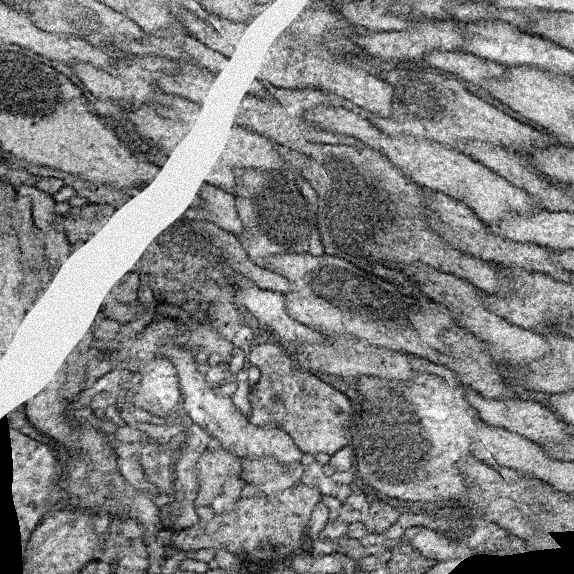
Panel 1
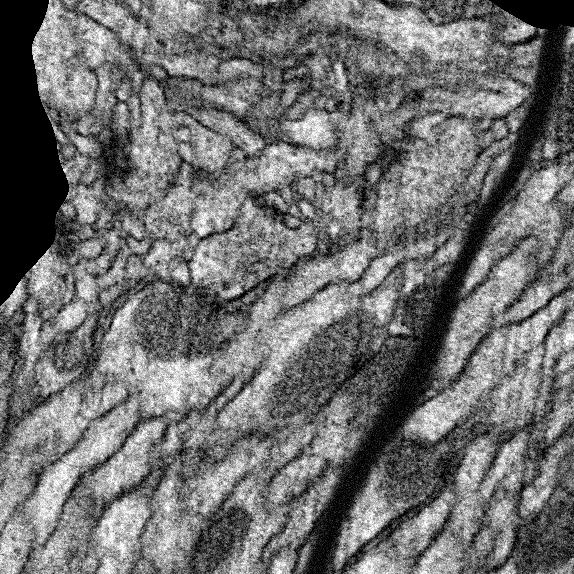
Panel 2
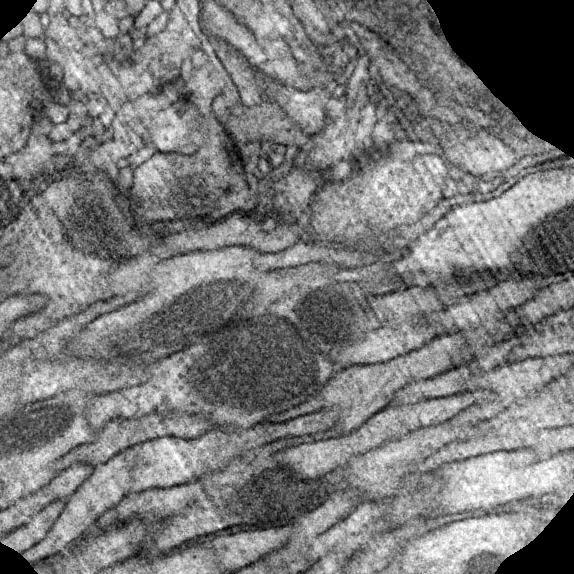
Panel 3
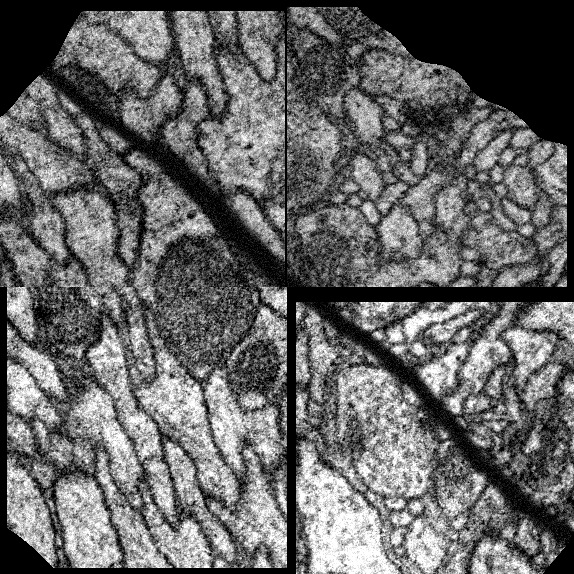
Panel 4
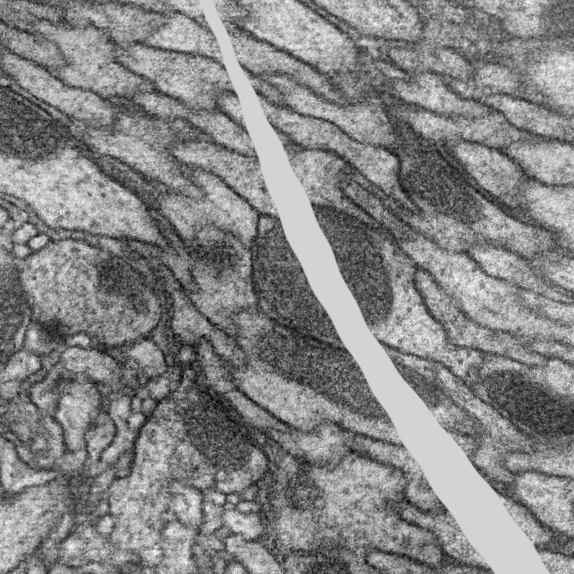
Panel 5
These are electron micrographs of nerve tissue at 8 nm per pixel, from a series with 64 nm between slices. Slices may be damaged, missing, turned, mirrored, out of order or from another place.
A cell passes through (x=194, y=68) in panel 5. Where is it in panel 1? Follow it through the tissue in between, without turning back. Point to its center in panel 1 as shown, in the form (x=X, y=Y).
(x=147, y=7)

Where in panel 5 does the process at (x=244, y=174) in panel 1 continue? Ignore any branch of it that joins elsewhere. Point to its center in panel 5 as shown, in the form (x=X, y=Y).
(x=223, y=268)

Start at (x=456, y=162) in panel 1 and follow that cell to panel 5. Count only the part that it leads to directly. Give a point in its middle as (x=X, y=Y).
(x=493, y=303)

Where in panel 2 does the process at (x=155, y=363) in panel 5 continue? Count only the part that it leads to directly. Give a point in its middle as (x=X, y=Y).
(x=340, y=200)

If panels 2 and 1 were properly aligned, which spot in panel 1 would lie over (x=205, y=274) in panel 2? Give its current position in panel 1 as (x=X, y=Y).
(x=335, y=434)

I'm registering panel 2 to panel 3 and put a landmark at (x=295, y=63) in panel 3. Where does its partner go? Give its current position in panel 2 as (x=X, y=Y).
(x=277, y=96)

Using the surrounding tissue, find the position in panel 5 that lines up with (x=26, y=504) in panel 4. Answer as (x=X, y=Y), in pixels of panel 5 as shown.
(x=357, y=4)

